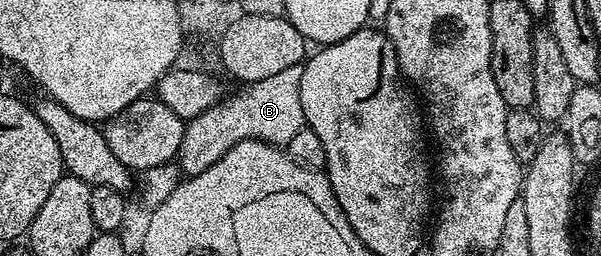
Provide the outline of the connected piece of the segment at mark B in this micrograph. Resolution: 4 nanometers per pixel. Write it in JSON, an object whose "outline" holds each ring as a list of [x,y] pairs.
{"outline":[[[303,64],[291,65],[278,75],[242,87],[231,98],[222,99],[207,112],[190,119],[186,123],[177,157],[180,171],[188,177],[199,175],[221,159],[235,144],[245,139],[259,139],[273,145],[287,146],[291,137],[305,125],[299,99],[302,76]]]}

